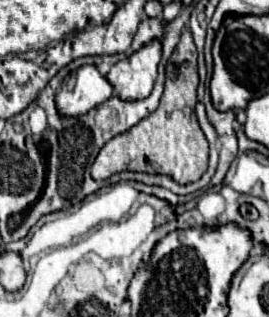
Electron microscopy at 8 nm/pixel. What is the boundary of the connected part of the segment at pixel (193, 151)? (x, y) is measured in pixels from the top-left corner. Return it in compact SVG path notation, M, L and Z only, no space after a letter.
M183 32L175 52L167 64L165 92L155 112L143 118L135 128L111 138L95 158L91 166L91 176L95 180L105 180L117 172L133 170L147 174L169 174L179 184L197 182L207 170L209 142L197 122L195 104L197 104L197 48L193 44L191 32Z

